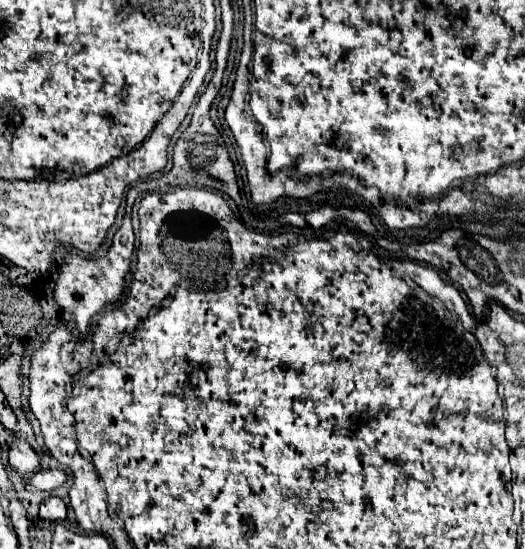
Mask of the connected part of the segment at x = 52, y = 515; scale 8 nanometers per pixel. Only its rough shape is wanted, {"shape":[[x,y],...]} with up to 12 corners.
{"shape":[[45,498],[41,520],[61,522],[67,508],[61,498]]}

